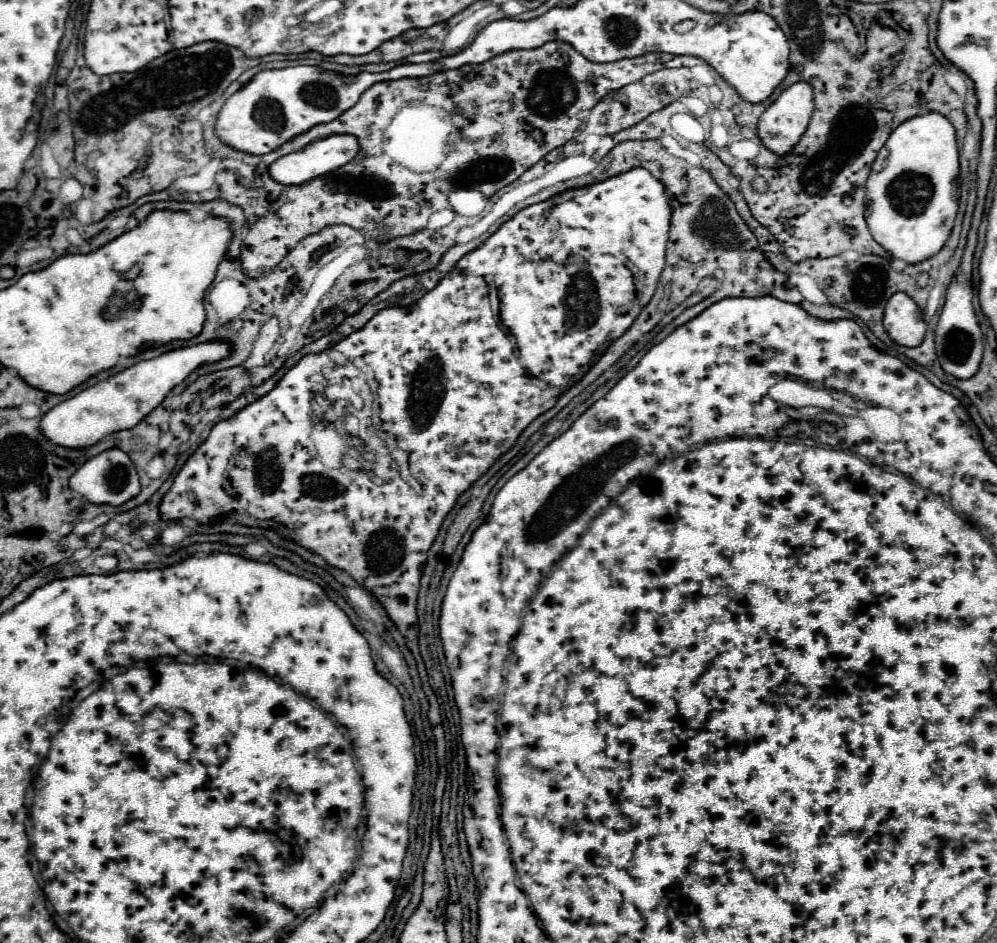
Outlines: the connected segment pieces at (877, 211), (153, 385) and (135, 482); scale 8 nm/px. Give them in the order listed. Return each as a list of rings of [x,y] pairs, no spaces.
[[[925,113],[901,123],[883,149],[879,151],[865,191],[865,221],[873,239],[893,257],[909,265],[921,263],[941,251],[951,235],[953,221],[957,215],[957,175],[959,175],[959,153],[955,143],[955,129],[939,113]]]
[[[199,343],[193,347],[181,347],[167,351],[155,359],[139,361],[133,367],[111,375],[89,389],[83,389],[79,395],[59,403],[51,411],[47,411],[41,419],[41,433],[67,449],[85,449],[93,443],[99,443],[105,435],[133,429],[141,419],[145,419],[161,401],[169,395],[169,391],[179,385],[195,367],[203,363],[213,363],[229,355],[229,345],[225,343]]]
[[[107,449],[101,455],[85,461],[75,471],[75,475],[71,477],[69,485],[71,485],[73,491],[77,491],[89,503],[95,503],[95,505],[113,505],[113,507],[123,505],[125,501],[133,499],[141,491],[135,465],[127,457],[127,453],[123,453],[121,449]]]

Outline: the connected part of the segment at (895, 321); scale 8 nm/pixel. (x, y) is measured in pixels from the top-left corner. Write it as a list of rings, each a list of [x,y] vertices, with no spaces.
[[[895,293],[887,301],[883,327],[889,333],[889,337],[897,345],[903,345],[903,347],[921,345],[921,341],[925,337],[925,331],[927,331],[927,325],[923,321],[921,309],[905,293]]]

